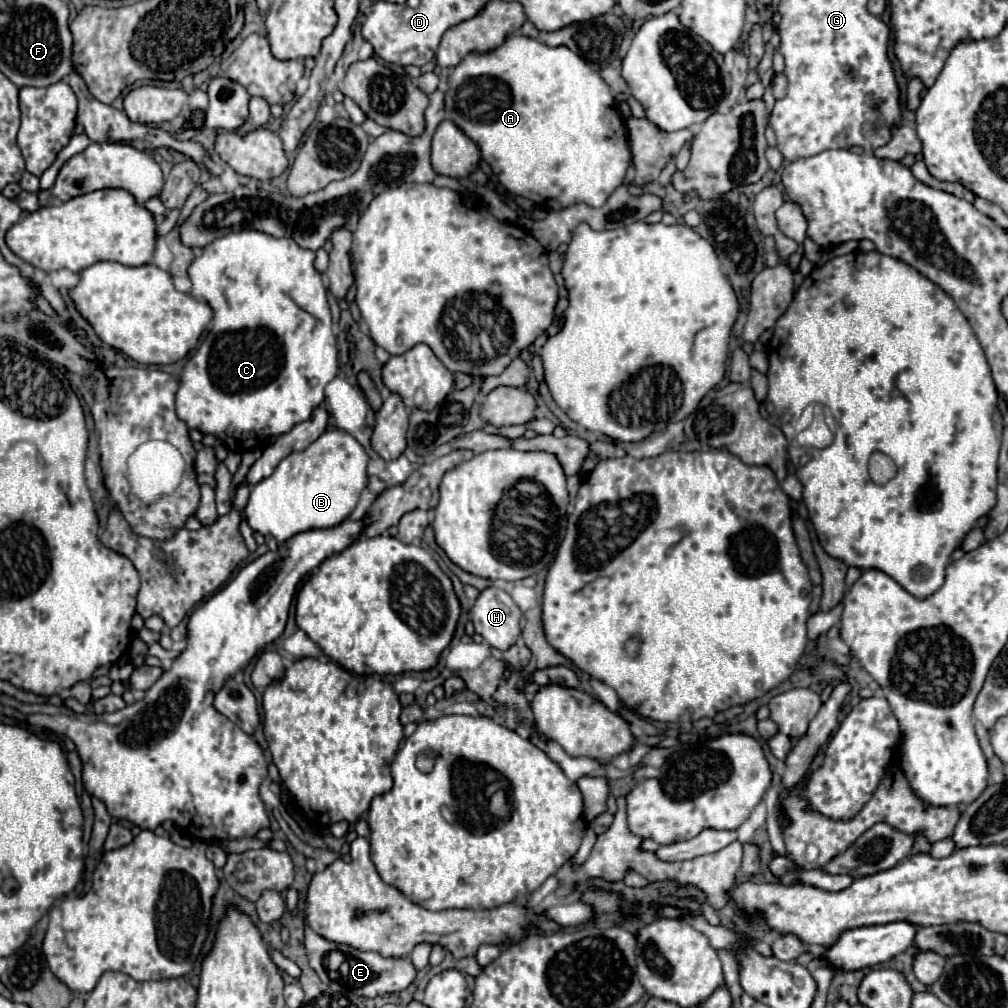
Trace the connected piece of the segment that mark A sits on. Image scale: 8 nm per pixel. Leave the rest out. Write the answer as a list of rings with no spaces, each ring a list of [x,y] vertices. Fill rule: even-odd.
[[[509,36],[499,48],[487,54],[469,54],[457,68],[453,68],[453,74],[449,76],[449,88],[445,92],[445,108],[447,108],[447,118],[453,120],[471,140],[477,142],[483,160],[491,166],[493,174],[499,178],[499,182],[515,196],[523,196],[533,200],[535,204],[543,204],[553,210],[567,208],[571,204],[585,202],[593,208],[603,206],[603,202],[609,198],[609,194],[623,184],[625,172],[631,164],[631,152],[627,144],[627,130],[625,124],[615,108],[615,98],[611,94],[611,88],[605,84],[605,80],[599,76],[599,72],[591,70],[575,52],[571,52],[565,46],[551,48],[547,44],[541,44],[539,40],[527,38],[527,36]]]

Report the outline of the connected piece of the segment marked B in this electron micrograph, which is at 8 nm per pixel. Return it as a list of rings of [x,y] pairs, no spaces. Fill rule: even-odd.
[[[327,430],[309,448],[301,452],[291,452],[287,458],[283,458],[269,478],[263,478],[251,488],[245,518],[255,532],[271,536],[277,542],[283,542],[303,530],[337,526],[359,504],[361,490],[367,486],[367,462],[369,462],[367,452],[351,434],[339,434],[339,430]]]

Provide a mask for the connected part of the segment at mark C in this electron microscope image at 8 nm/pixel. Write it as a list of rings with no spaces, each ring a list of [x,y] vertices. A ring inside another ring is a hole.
[[[241,230],[225,234],[203,248],[203,254],[189,266],[193,282],[191,296],[205,300],[213,308],[213,326],[201,346],[183,366],[177,390],[177,416],[189,430],[225,438],[233,452],[245,452],[257,446],[259,438],[281,436],[295,424],[311,418],[313,408],[325,400],[325,386],[337,376],[337,338],[331,328],[331,314],[321,304],[317,316],[305,312],[287,294],[293,290],[299,274],[313,272],[315,252],[303,250],[293,238],[275,238],[259,230]]]

